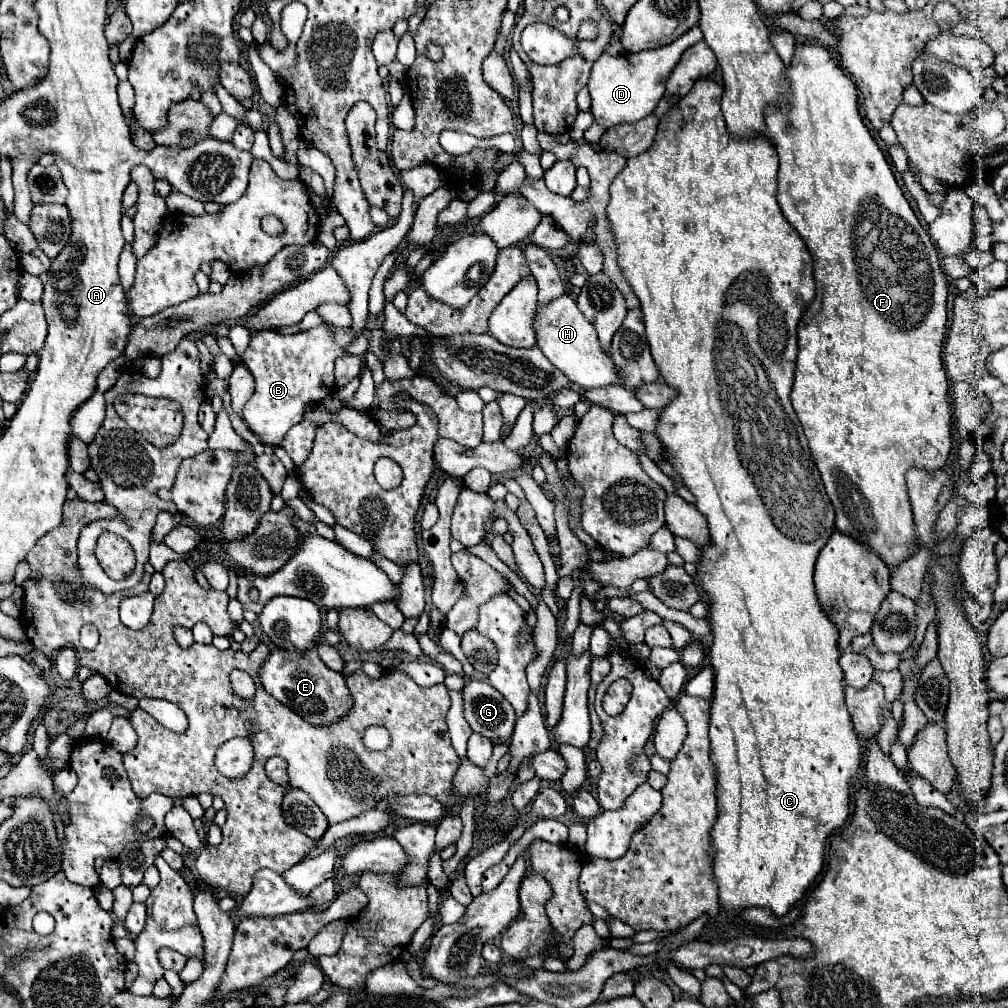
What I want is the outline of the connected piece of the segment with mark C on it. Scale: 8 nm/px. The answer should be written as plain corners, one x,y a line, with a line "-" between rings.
698,80
694,88
668,110
671,112
665,113
659,121
654,144
636,158
628,158
626,168
614,178
606,216
618,246
618,266
632,292
640,300
640,308
644,312
646,338
656,368
660,370
664,382
678,392
660,410
656,436
666,448
672,470
694,494
696,508
708,520
710,528
710,542
700,548
696,578
700,588
710,598
708,618
712,628
712,642
708,648
708,660
714,672
714,694
710,700
710,760
716,768
716,804
720,810
710,830
710,844
714,850
712,872
718,886
718,902
724,910
732,912
754,906
768,908
774,916
780,918
814,884
822,872
824,846
828,836
848,820
852,778
860,770
864,746
858,740
852,716
844,702
844,672
838,664
838,628
834,622
830,622
818,604
818,594
814,588
816,558
834,532
834,508
822,486
820,472
808,448
808,440
790,402
794,362
798,354
798,322
816,296
812,256
806,250
800,234
790,226
778,206
778,156
774,146
768,142
768,138
762,136
756,140
732,140
732,136
726,132
726,124
720,112
720,96
722,86
712,80

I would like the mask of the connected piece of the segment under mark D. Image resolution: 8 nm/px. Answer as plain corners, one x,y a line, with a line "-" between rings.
694,26
678,40
674,40
670,46
658,50
646,50
642,54
620,54
620,56
610,56
608,52
604,52
594,62
588,84
592,96
592,114
596,122
606,128
612,128
620,122
636,122
652,114
658,100
666,94
666,80
672,74
674,66
678,64
680,56
684,54
686,48
694,46
700,40
702,32
698,30
698,26

